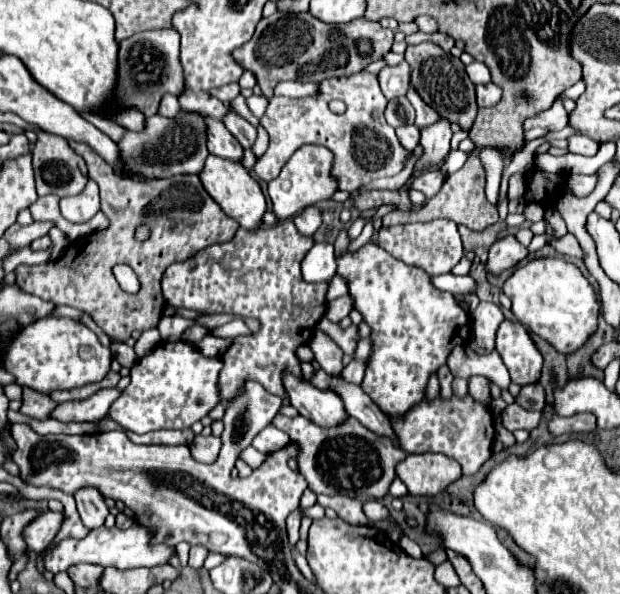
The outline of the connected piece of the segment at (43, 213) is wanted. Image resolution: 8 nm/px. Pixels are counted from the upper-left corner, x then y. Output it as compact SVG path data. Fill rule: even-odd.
M43 196L43 198L37 198L31 206L29 206L31 214L35 220L39 222L53 222L57 228L61 230L67 230L69 224L65 218L61 218L61 212L59 212L59 198L57 196Z

